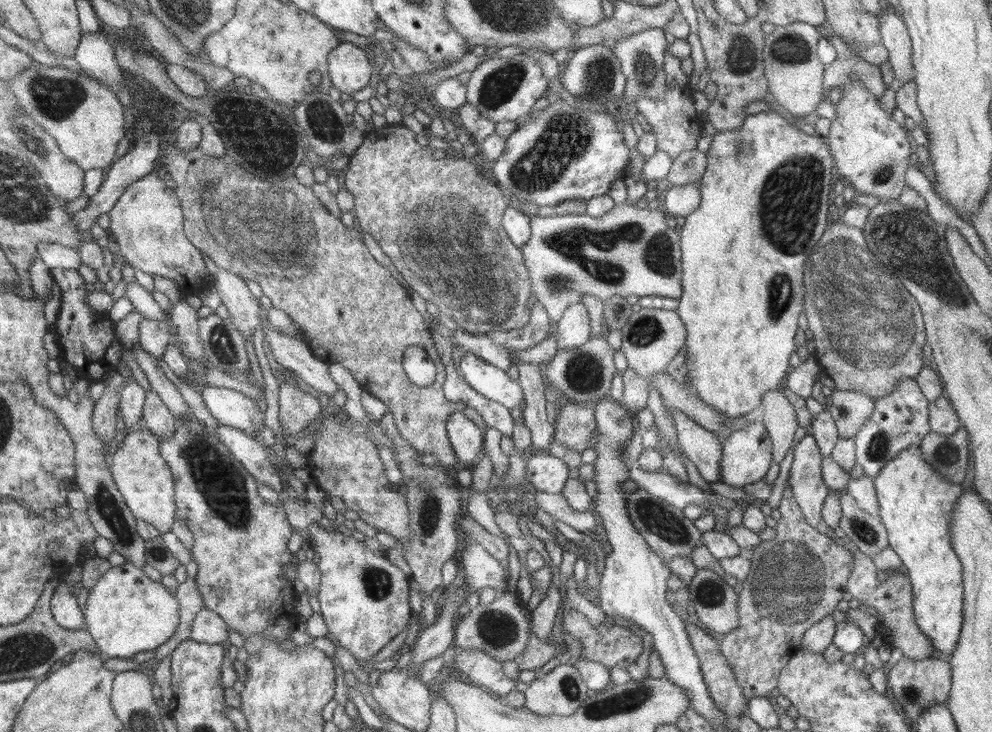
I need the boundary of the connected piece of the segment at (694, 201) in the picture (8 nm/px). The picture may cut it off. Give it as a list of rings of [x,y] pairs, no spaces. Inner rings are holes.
[[[701,181],[684,186],[670,186],[665,192],[664,206],[671,216],[688,216],[701,201]]]

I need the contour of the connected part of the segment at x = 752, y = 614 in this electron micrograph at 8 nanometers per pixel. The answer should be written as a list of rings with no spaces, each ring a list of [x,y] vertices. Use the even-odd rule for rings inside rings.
[[[788,476],[780,500],[781,518],[777,521],[776,536],[771,540],[761,541],[758,546],[747,553],[751,560],[751,568],[750,574],[743,582],[742,591],[739,593],[738,628],[726,634],[719,645],[721,653],[732,667],[732,672],[738,684],[743,688],[747,699],[753,696],[775,694],[780,671],[797,649],[801,648],[804,633],[815,622],[836,610],[836,605],[847,591],[847,580],[854,570],[854,553],[845,546],[836,544],[829,536],[818,532],[806,522],[792,493],[789,478],[790,476]]]

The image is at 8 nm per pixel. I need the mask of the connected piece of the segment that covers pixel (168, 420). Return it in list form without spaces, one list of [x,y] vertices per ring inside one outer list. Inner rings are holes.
[[[153,390],[145,393],[143,418],[146,428],[152,435],[158,436],[158,439],[170,439],[176,431],[174,416]]]

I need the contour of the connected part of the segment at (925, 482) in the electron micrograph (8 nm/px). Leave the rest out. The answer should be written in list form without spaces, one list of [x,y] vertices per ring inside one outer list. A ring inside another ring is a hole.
[[[920,447],[918,448],[906,448],[906,450],[898,453],[895,460],[890,460],[886,464],[878,476],[874,478],[874,487],[877,495],[877,502],[879,504],[879,517],[881,518],[882,524],[888,533],[889,547],[896,551],[897,556],[900,558],[902,564],[907,568],[907,578],[910,579],[912,585],[913,594],[913,611],[916,619],[916,624],[920,627],[920,630],[932,641],[936,650],[943,652],[942,658],[949,658],[953,654],[953,650],[956,648],[960,631],[963,623],[963,579],[962,579],[962,564],[956,556],[956,551],[953,549],[951,543],[951,514],[954,505],[958,503],[958,499],[962,497],[962,487],[958,484],[950,484],[946,482],[946,479],[940,478],[930,464],[924,462],[922,454],[920,454]]]

